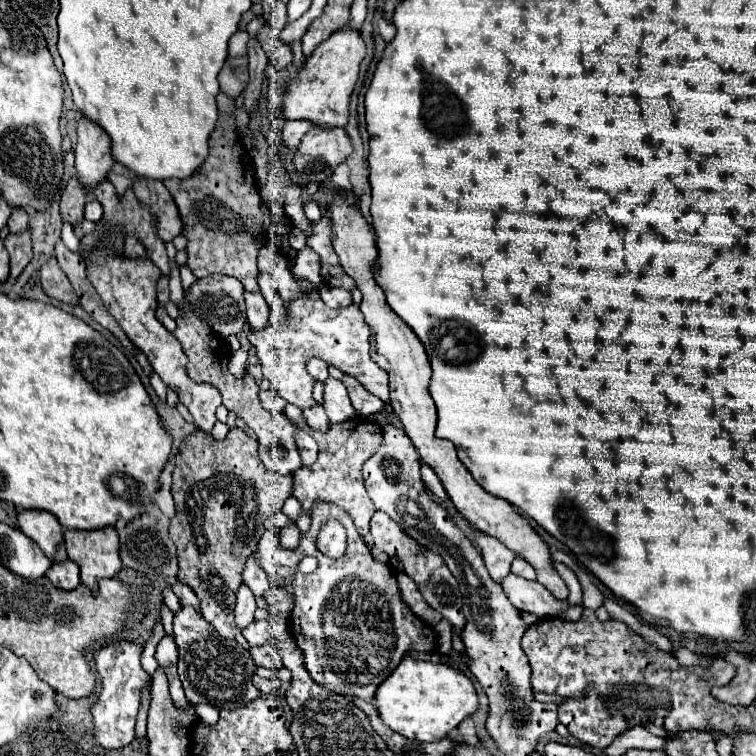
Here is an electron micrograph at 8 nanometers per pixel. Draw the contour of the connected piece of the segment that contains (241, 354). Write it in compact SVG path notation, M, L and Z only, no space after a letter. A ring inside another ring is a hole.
M242 348L232 354L232 358L230 358L230 372L232 372L234 376L238 376L238 374L244 372L244 362L246 362L246 358L248 358L248 350L242 350Z

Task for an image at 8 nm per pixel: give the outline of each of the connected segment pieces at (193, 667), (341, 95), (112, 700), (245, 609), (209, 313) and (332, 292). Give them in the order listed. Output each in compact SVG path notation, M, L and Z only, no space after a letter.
M182 606L182 610L174 614L174 640L180 652L178 676L184 684L186 698L192 704L210 704L216 710L236 710L262 696L252 684L256 664L250 652L234 640L222 638L214 626L210 626L202 614L190 610L190 606Z
M350 24L336 30L326 42L322 42L312 56L306 60L304 68L288 86L282 98L282 110L286 120L310 120L318 126L346 126L350 118L350 96L358 80L358 66L366 56L366 44L360 30Z
M118 642L104 646L94 654L96 672L102 676L100 698L92 708L94 714L94 734L104 748L122 748L134 740L136 714L140 706L140 688L148 684L148 674L140 666L142 646L132 642Z
M242 584L238 594L236 594L236 608L234 608L234 616L236 616L236 626L240 626L242 630L254 620L254 610L256 610L256 596L250 590L248 584Z
M214 274L200 278L194 282L194 286L188 290L188 300L194 308L194 312L208 322L220 336L230 336L238 334L244 324L246 324L246 302L244 302L244 286L238 278L224 276L224 274Z
M322 288L320 290L320 298L330 308L344 308L344 306L350 306L352 304L350 292L348 290L342 290L342 288Z

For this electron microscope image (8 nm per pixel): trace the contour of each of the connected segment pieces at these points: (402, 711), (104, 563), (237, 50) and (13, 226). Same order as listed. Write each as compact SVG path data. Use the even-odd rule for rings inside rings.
M404 656L390 678L378 686L374 702L386 726L418 742L444 740L450 730L478 710L478 694L468 676L446 664L422 662L410 656Z
M114 528L102 530L66 530L68 558L78 564L80 580L98 592L98 582L114 578L122 570L118 552L118 534Z
M238 30L238 32L230 38L230 48L228 48L228 54L230 54L230 56L246 56L246 54L248 54L248 48L246 48L248 40L250 40L248 32Z
M12 210L12 216L8 218L8 228L12 234L20 234L28 230L28 214L24 210Z

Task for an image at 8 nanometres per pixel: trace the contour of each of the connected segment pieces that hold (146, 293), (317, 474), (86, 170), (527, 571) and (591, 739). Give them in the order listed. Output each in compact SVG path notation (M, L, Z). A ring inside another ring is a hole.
M98 248L90 254L86 260L88 266L88 280L94 284L96 292L100 294L102 302L106 304L108 312L116 318L120 328L126 332L126 336L132 340L134 346L138 346L150 360L152 368L160 374L160 378L166 382L166 386L174 388L178 392L180 402L190 410L194 416L194 424L198 430L210 434L210 430L217 422L216 410L222 404L220 392L212 384L198 384L194 382L186 372L186 354L180 346L180 342L174 338L172 332L168 332L158 320L156 320L156 280L160 276L160 270L150 260L132 260L124 256L110 256L108 248Z
M358 418L358 420L332 424L330 430L324 434L314 430L314 434L310 436L318 442L320 454L312 466L302 466L294 473L292 495L302 504L302 510L306 514L312 512L312 506L316 502L330 502L340 506L354 520L354 526L360 532L360 536L368 534L368 522L376 512L376 508L368 496L368 490L362 478L362 466L382 444L382 428L372 420ZM366 428L370 428L372 432Z
M82 118L78 122L78 144L76 154L76 174L78 182L92 192L100 182L106 180L112 170L114 160L110 158L110 138L94 122Z
M516 557L512 562L510 572L528 580L536 580L534 568L524 559Z
M590 690L582 700L568 698L560 704L558 720L574 738L590 746L596 746L596 736L618 736L626 730L626 722L622 722L622 718L610 718L610 714L606 714L606 708L598 702L598 694L594 694L594 690Z

